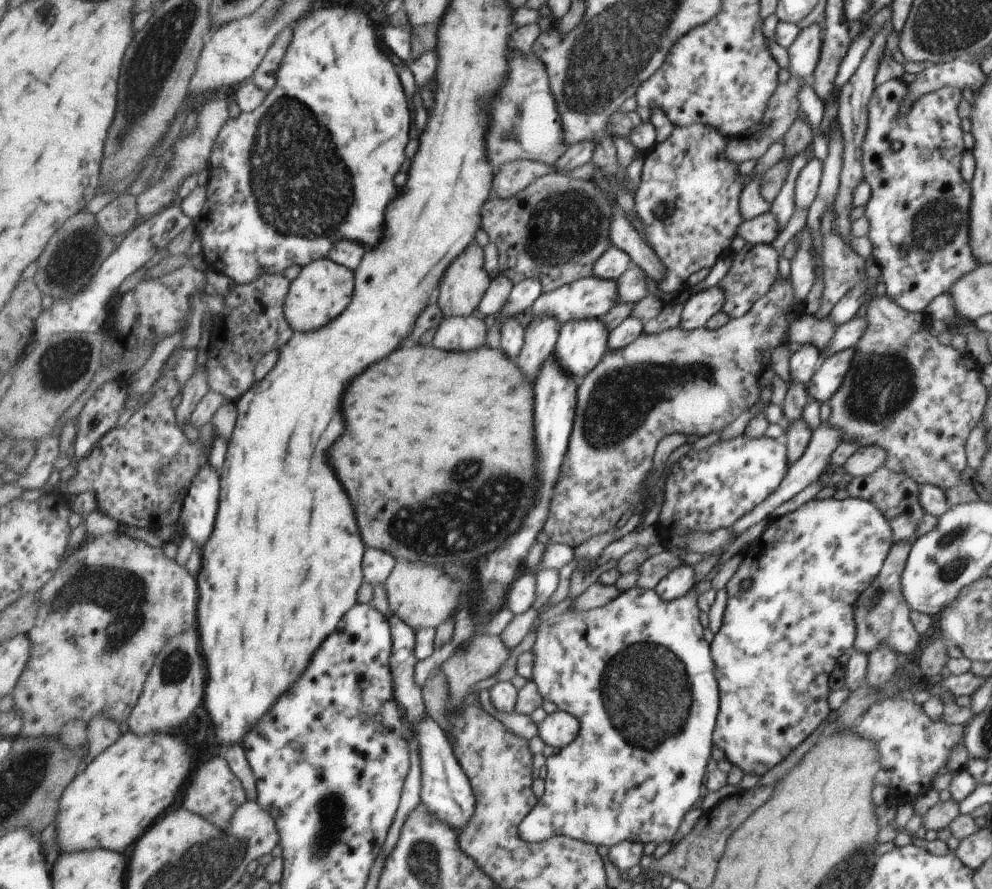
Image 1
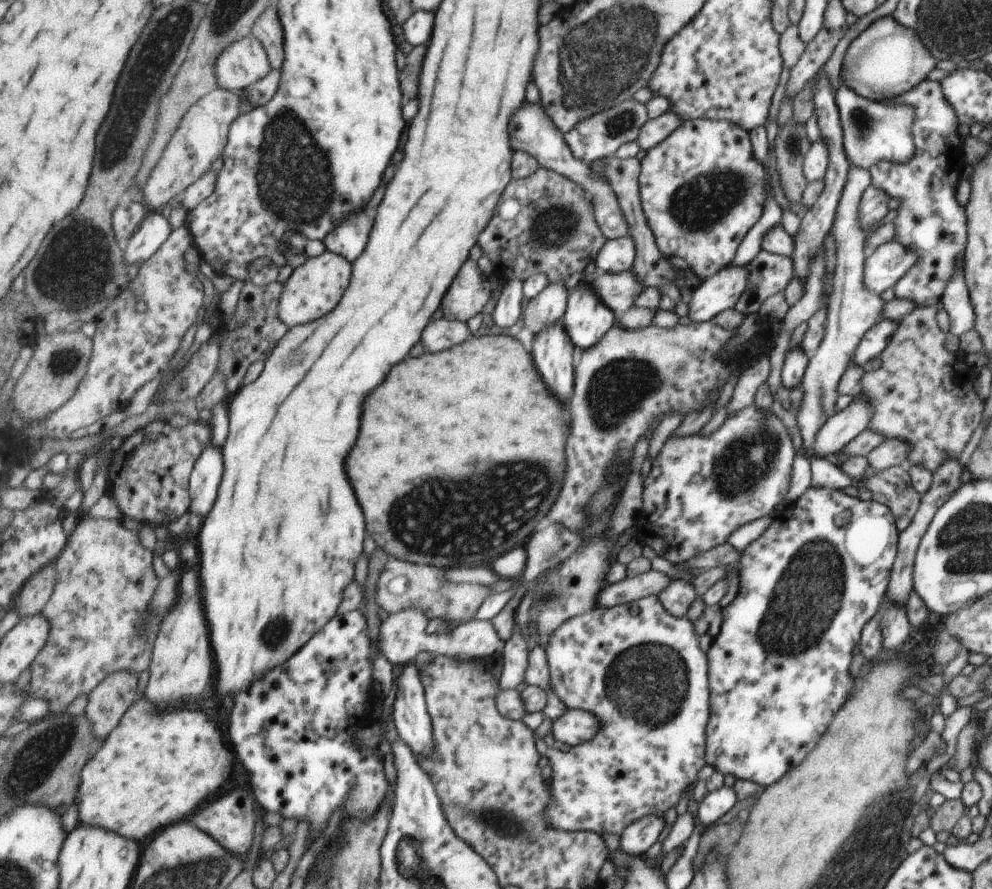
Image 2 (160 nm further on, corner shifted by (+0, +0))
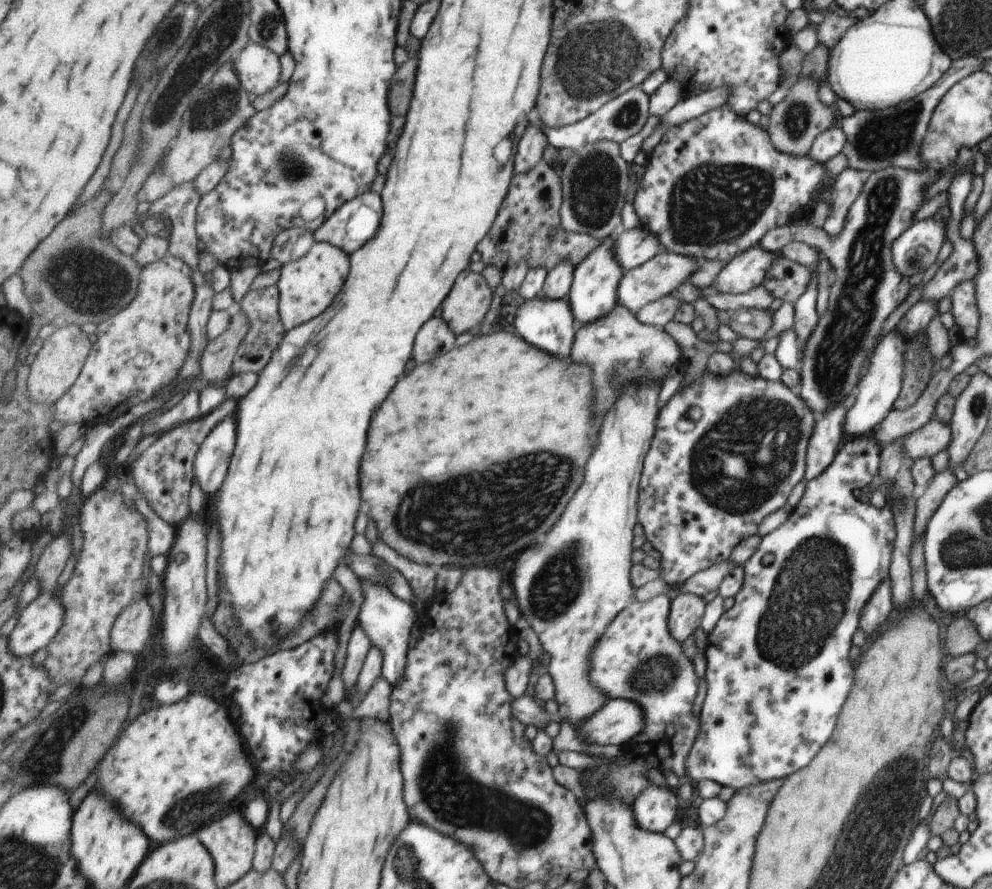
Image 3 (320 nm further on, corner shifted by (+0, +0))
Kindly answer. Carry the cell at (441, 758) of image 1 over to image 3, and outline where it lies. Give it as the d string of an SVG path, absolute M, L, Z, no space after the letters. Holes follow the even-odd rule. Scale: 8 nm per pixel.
M360 579L364 601L358 616L362 628L372 638L373 646L383 651L384 664L382 675L396 687L402 679L405 667L408 664L408 650L411 644L411 632L415 622L419 622L419 613L416 606L405 599L395 596L385 585L371 579Z

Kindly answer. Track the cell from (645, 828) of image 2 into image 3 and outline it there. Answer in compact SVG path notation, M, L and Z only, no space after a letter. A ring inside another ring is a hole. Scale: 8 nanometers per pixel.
M651 784L643 793L639 793L632 802L635 822L639 828L652 833L663 830L675 820L677 800L668 786L659 787Z

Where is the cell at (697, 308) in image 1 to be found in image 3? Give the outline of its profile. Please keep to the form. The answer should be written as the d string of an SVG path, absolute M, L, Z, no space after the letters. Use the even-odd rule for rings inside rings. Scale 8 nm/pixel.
M757 244L727 261L711 285L727 294L747 292L765 280L780 258L779 251L765 250Z

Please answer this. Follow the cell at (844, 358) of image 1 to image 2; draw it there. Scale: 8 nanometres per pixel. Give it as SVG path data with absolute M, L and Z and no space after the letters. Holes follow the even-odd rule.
M891 319L877 321L858 342L849 365L856 364L865 368L887 346L897 327L898 322Z

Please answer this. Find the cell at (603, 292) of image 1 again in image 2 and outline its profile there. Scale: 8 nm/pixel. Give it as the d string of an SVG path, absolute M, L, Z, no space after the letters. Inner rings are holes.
M631 271L598 272L589 286L617 316L634 307L635 298L644 290L642 284L638 282Z

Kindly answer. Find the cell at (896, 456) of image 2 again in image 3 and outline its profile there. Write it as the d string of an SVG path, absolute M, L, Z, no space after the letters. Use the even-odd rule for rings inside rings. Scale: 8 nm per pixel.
M931 419L921 428L909 433L902 442L906 457L915 460L931 458L934 454L947 450L950 441L950 426L937 419Z

